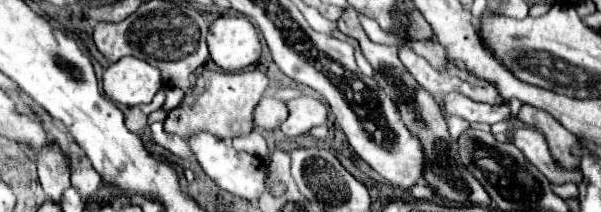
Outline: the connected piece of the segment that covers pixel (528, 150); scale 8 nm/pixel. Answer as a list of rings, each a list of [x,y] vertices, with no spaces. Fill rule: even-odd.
[[[509,129],[509,139],[513,145],[517,145],[523,155],[555,185],[561,183],[581,183],[581,169],[577,171],[561,171],[557,163],[553,163],[553,155],[549,155],[549,145],[545,143],[545,137],[531,129]]]

